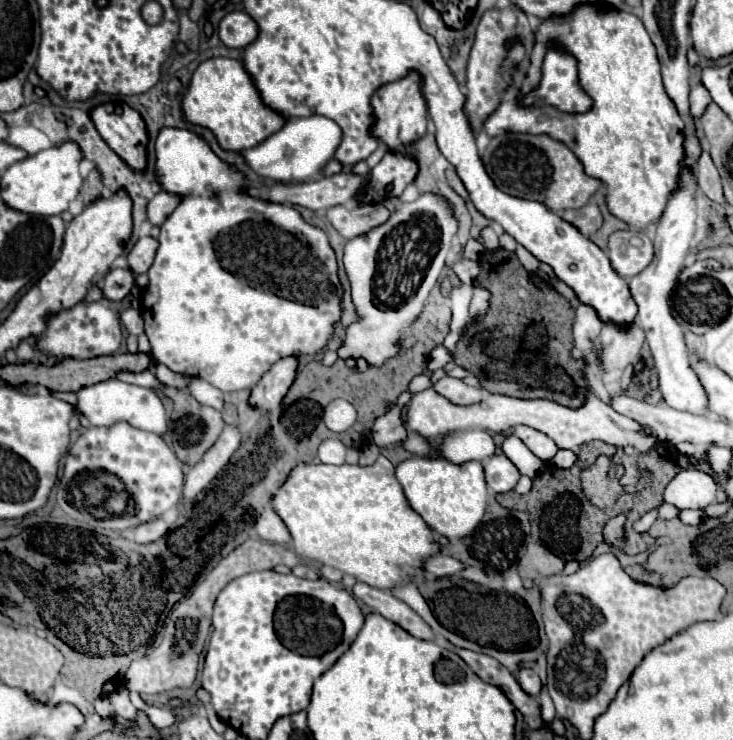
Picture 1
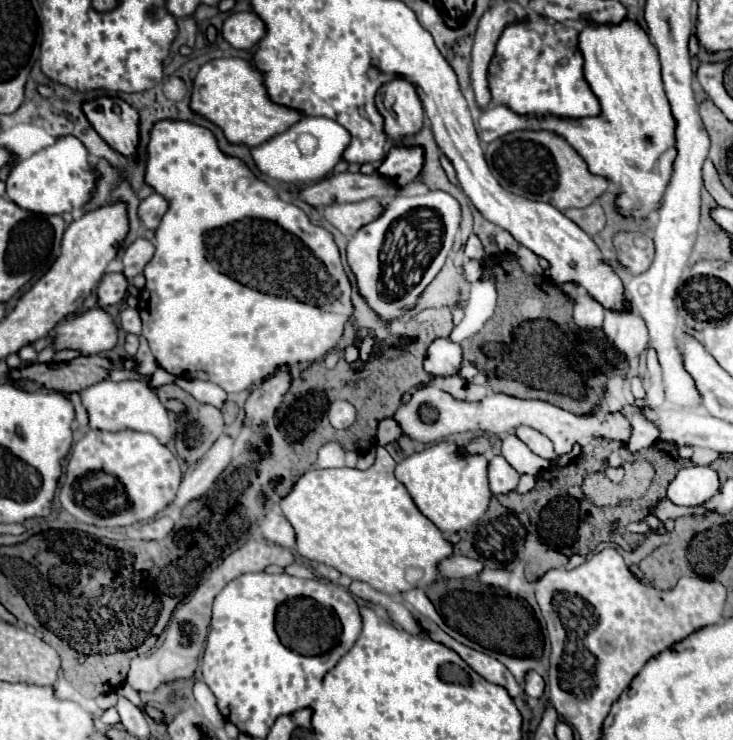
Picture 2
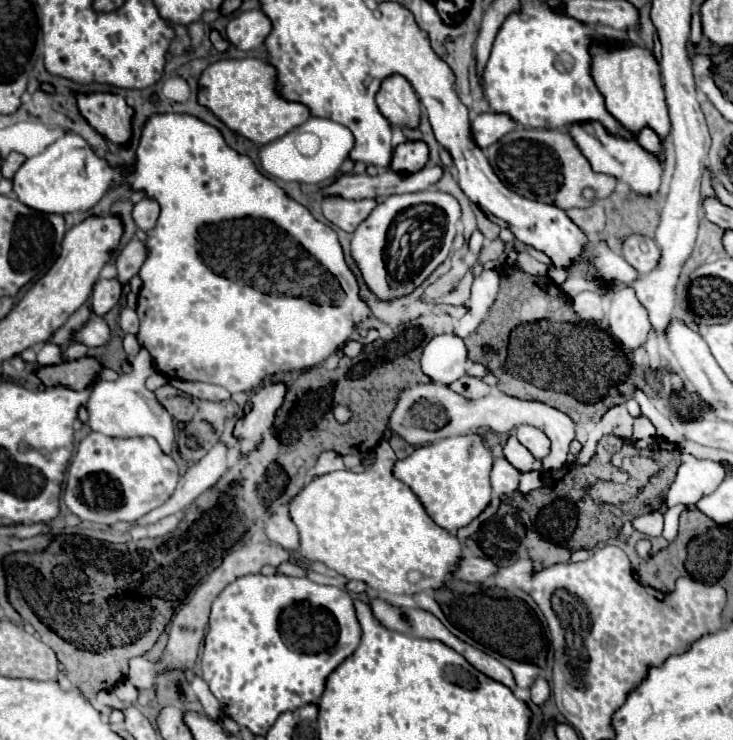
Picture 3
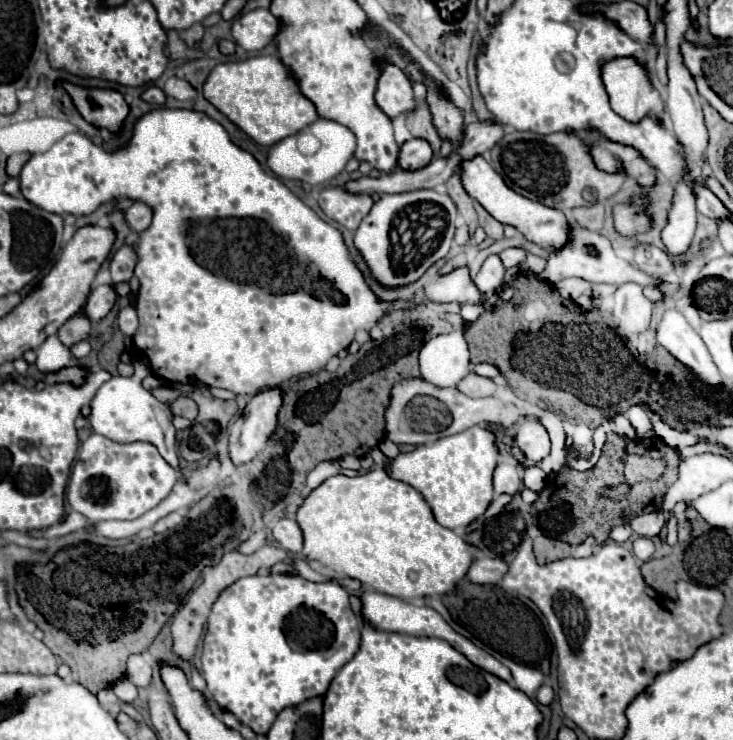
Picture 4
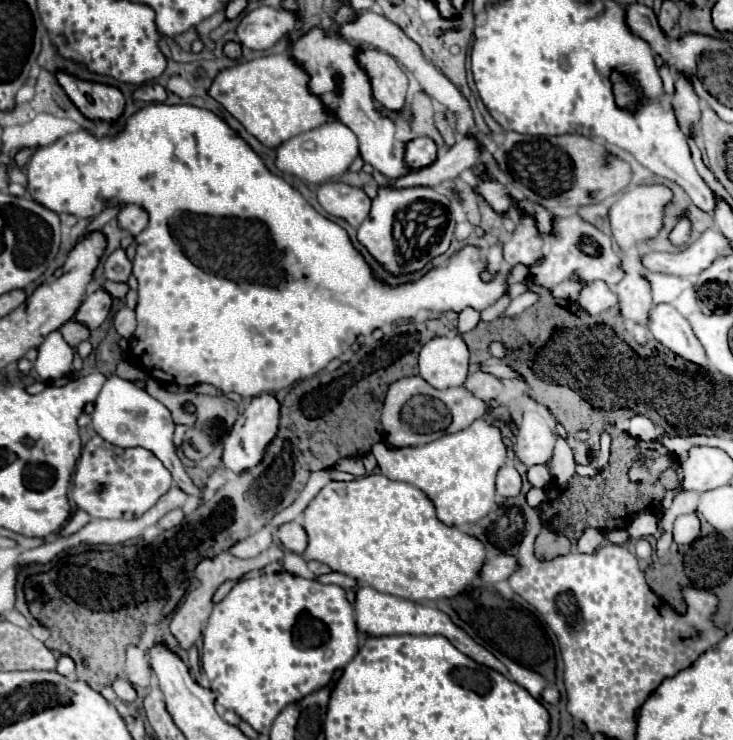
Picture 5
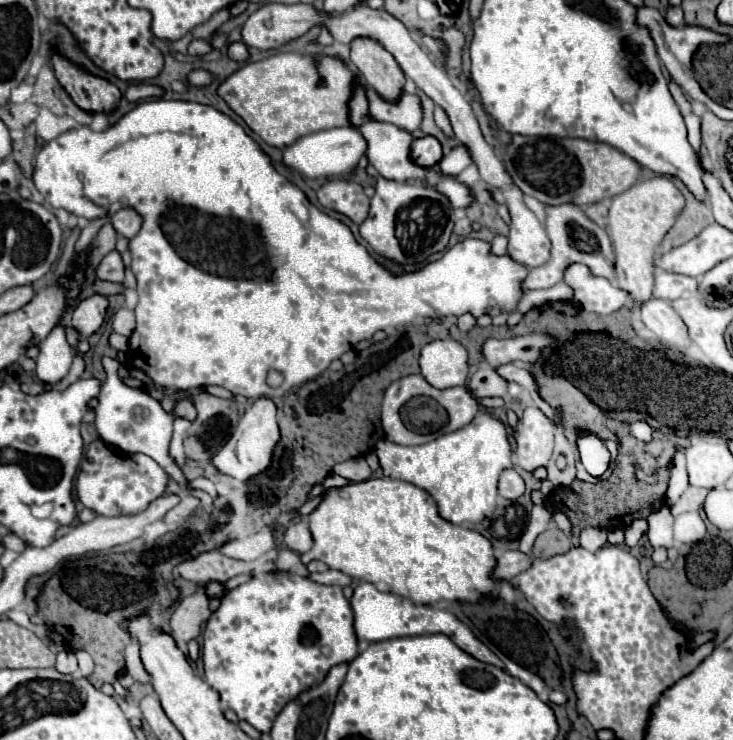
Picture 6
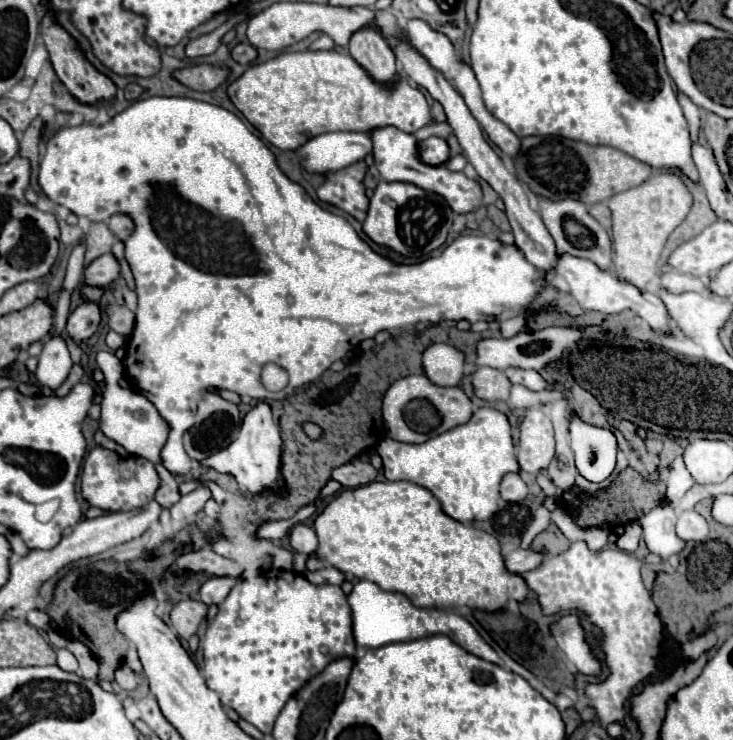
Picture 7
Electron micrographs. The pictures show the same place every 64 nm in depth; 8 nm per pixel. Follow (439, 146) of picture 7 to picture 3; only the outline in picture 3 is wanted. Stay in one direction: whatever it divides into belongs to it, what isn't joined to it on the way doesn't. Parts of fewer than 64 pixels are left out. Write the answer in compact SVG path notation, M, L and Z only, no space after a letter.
M420 140L404 142L394 148L392 170L396 172L418 172L428 164L428 146Z

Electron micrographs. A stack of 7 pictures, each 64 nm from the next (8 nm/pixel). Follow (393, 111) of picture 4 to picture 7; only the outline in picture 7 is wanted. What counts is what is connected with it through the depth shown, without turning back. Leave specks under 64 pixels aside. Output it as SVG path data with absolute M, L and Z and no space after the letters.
M364 26L350 38L352 58L368 70L368 74L378 82L390 82L396 76L396 54L388 40L382 36L380 28Z

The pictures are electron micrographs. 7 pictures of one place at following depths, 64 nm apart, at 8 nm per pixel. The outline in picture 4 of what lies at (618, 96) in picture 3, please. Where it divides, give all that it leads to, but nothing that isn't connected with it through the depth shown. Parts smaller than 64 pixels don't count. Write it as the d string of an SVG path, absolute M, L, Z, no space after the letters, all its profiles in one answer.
M616 58L602 68L602 80L606 84L606 92L610 96L610 106L616 114L626 118L628 122L638 122L640 118L654 116L656 120L662 120L662 98L658 90L648 80L646 70L634 60L634 58Z

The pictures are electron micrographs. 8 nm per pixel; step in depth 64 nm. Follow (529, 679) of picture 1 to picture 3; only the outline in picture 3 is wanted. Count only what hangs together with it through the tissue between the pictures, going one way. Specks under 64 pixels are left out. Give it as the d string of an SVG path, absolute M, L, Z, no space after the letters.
M538 678L530 692L532 692L532 702L534 704L544 704L548 700L548 696L550 696L550 686L548 686L548 682L544 678Z

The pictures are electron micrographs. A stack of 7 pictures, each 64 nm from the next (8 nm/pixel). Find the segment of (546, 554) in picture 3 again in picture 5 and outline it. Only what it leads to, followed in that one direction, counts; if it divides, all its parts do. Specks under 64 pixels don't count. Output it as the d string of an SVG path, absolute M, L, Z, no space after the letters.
M544 532L536 538L534 554L540 560L552 560L556 556L564 556L570 552L570 540L566 536L560 536L556 532Z

